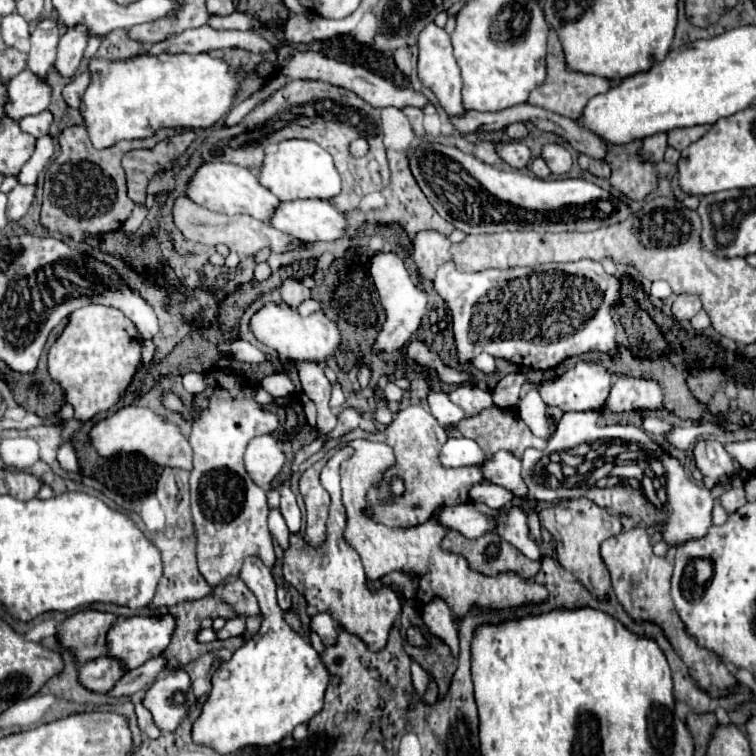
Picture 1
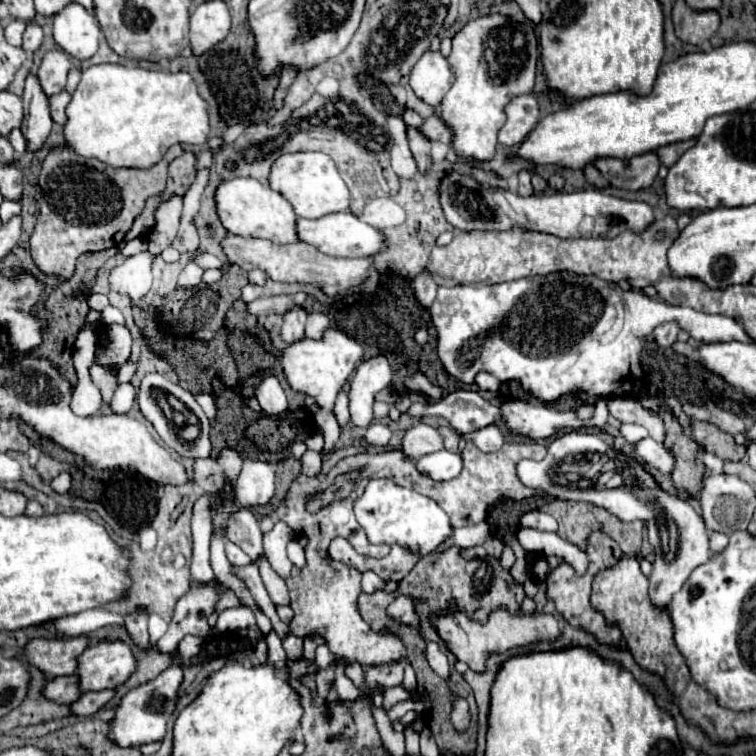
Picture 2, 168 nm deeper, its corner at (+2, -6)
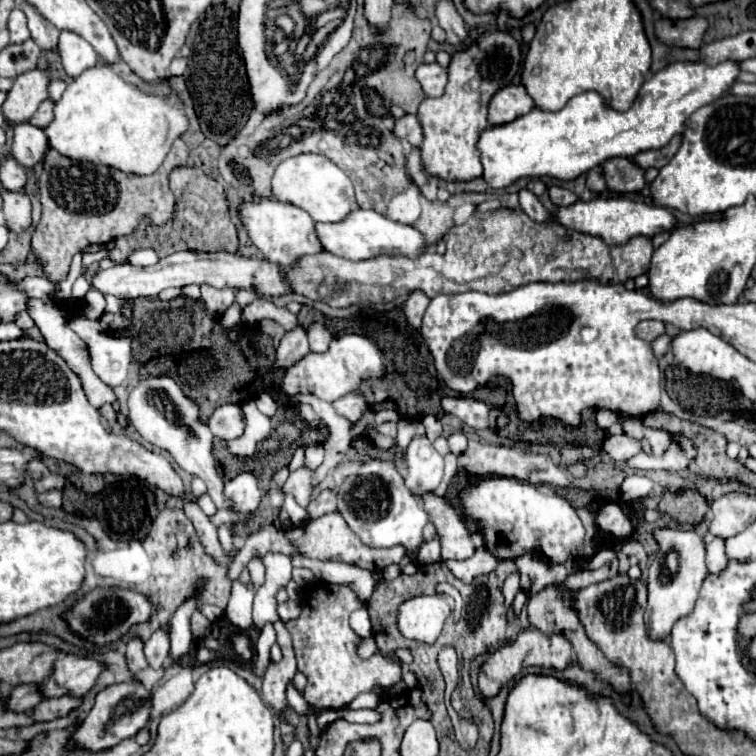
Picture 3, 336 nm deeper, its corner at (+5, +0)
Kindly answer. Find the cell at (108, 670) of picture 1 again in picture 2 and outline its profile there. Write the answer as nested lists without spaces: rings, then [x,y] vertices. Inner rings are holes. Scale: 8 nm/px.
[[[76,675],[56,677],[56,679],[46,683],[42,693],[44,693],[44,697],[48,701],[54,701],[54,703],[60,703],[60,705],[70,705],[80,695],[80,691],[78,691],[78,677]]]

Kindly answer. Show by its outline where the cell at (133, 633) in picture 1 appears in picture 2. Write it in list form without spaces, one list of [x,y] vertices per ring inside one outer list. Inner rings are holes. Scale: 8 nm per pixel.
[[[122,641],[90,643],[76,661],[78,689],[82,693],[116,689],[134,673],[136,667],[132,649]]]

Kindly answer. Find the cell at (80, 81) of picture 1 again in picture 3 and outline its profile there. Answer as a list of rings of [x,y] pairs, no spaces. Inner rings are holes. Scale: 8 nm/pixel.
[[[45,99],[41,105],[39,105],[39,109],[35,111],[35,115],[31,117],[33,119],[33,123],[37,123],[39,127],[47,127],[51,121],[53,121],[53,101],[51,99]]]

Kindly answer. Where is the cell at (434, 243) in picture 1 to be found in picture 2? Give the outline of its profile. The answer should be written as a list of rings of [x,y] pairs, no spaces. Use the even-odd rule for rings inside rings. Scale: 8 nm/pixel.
[[[422,271],[416,279],[414,279],[414,295],[418,299],[418,303],[428,309],[432,305],[432,301],[436,299],[436,289],[438,285],[434,283],[434,279],[430,279],[430,273],[428,271]]]

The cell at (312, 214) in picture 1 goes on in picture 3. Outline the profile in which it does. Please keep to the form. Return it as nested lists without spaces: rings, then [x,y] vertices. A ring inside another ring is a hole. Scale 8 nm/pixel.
[[[355,209],[339,223],[315,223],[315,231],[325,251],[343,259],[351,259],[351,261],[371,259],[377,255],[415,257],[425,251],[425,239],[417,229],[403,223],[395,223],[375,211]]]

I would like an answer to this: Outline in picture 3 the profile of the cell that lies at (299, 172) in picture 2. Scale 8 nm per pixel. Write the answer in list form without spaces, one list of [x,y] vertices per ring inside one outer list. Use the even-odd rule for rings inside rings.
[[[303,153],[281,161],[273,175],[273,195],[279,201],[287,201],[305,209],[315,221],[325,223],[341,221],[349,211],[355,209],[355,193],[347,173],[339,169],[331,159],[317,153]]]

